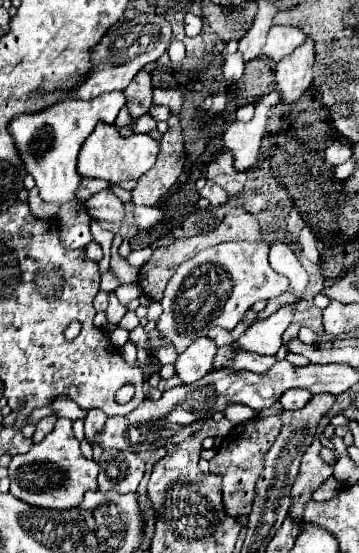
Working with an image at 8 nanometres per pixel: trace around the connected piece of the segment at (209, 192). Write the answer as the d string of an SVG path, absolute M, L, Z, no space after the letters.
M207 180L205 188L203 188L199 194L201 194L203 198L207 198L211 206L223 206L223 204L227 204L227 200L229 200L229 194L227 194L221 186L217 186L217 184L209 182L209 180Z

